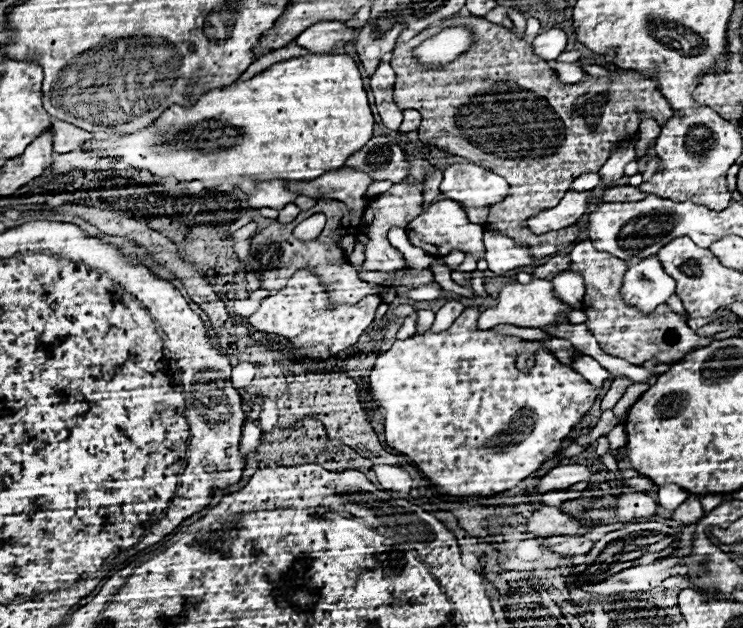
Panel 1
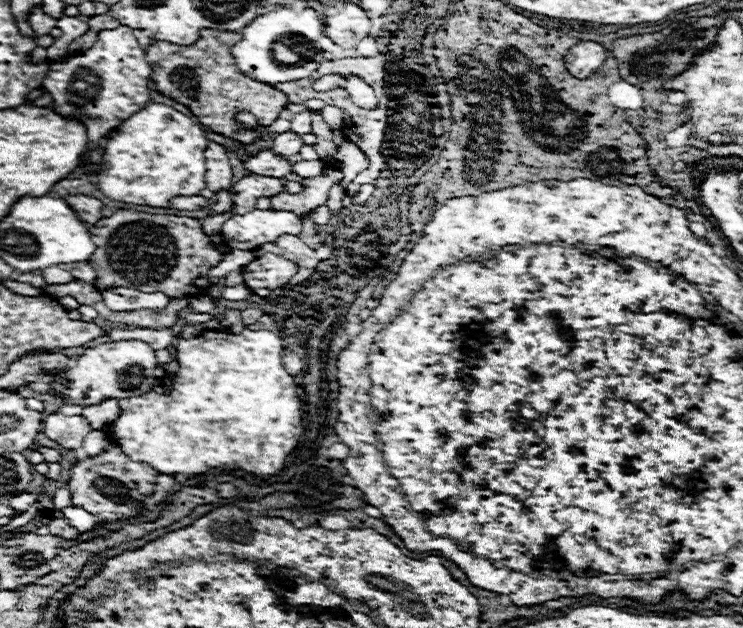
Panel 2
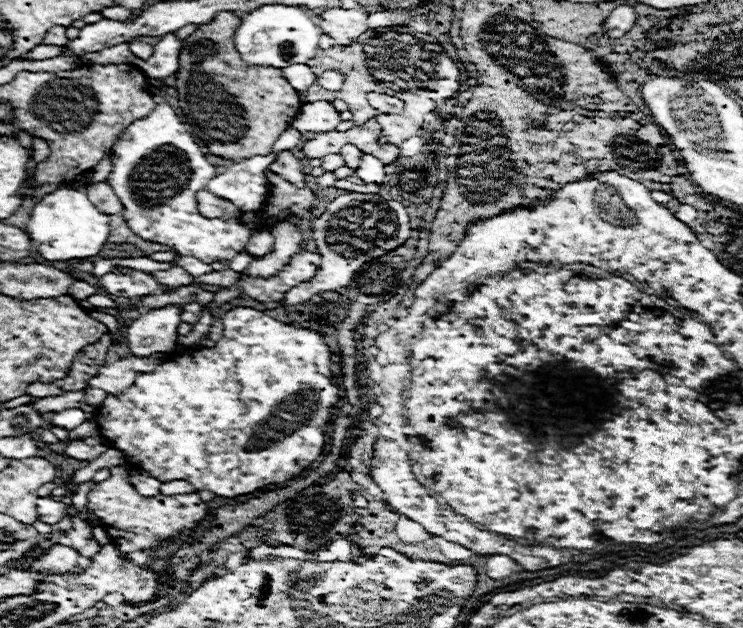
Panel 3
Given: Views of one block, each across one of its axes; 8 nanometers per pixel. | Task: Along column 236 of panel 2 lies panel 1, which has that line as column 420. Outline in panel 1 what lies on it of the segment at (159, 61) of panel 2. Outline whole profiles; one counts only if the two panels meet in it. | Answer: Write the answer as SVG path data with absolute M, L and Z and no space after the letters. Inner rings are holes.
M454 16L442 22L440 26L422 30L404 44L396 44L390 64L396 70L394 102L402 110L414 108L422 114L422 124L418 128L418 136L422 142L432 144L448 154L482 164L482 168L506 178L506 182L510 184L510 192L502 202L490 206L484 228L496 230L512 238L514 242L528 246L534 260L564 250L566 246L578 240L582 228L576 224L550 234L536 236L530 232L526 220L546 208L556 206L566 194L566 190L570 190L574 178L584 172L598 172L600 166L610 158L610 152L616 148L616 142L632 138L638 132L642 114L656 120L660 126L674 116L672 106L658 88L658 80L646 76L644 72L610 72L610 76L584 76L578 84L562 84L558 76L554 76L554 70L550 70L548 62L530 52L530 44L526 40L516 38L516 34L508 28L490 24L488 20L478 16ZM444 24L464 24L474 32L474 44L456 62L450 62L438 70L426 70L414 60L412 48L426 40L426 36L434 36L438 28L444 28Z

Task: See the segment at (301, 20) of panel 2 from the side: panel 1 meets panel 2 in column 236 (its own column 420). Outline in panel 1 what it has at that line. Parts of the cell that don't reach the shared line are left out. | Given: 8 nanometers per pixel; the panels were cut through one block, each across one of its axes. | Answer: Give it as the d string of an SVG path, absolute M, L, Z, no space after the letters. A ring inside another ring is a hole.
M446 26L432 38L424 40L414 48L414 58L428 70L442 68L444 64L454 62L474 44L472 30L464 26Z

